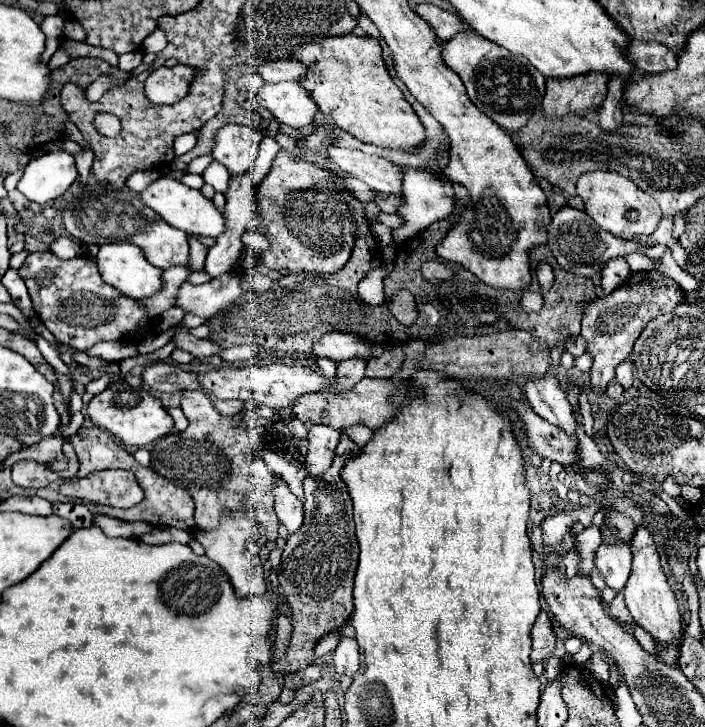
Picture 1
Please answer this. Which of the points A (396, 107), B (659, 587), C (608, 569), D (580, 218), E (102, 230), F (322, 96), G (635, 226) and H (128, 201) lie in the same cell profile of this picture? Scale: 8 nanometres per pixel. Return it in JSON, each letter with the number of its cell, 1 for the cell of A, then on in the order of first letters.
{"A":1,"B":2,"C":3,"D":4,"E":5,"F":1,"G":6,"H":5}

